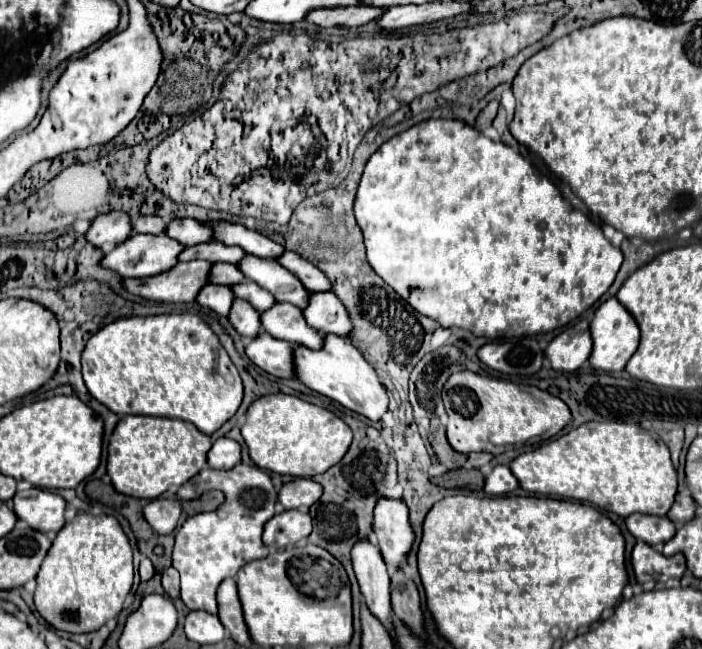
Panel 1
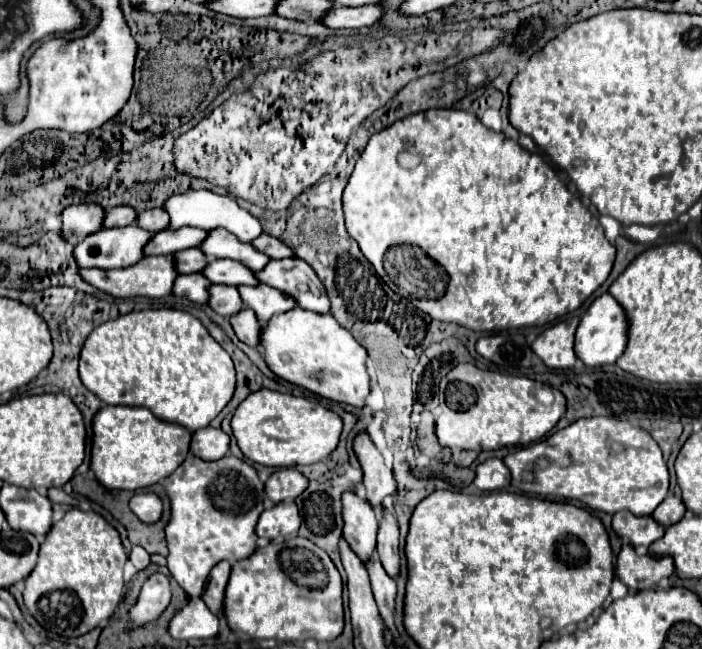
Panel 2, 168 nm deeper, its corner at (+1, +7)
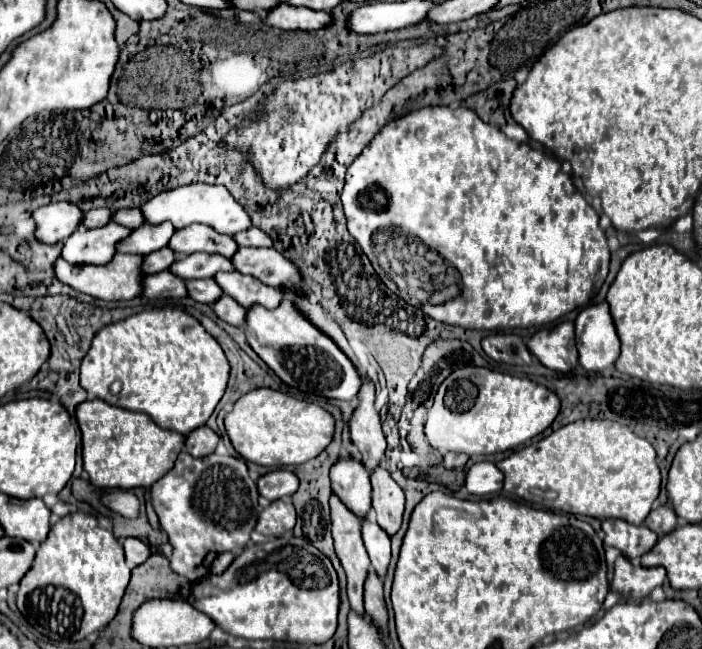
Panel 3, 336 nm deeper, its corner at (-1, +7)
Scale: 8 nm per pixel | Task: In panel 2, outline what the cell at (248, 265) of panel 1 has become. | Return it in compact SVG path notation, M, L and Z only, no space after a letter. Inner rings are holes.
M224 228L208 230L208 236L200 242L198 248L204 252L204 256L208 260L232 258L232 260L238 260L240 264L244 264L246 268L250 268L252 272L256 272L256 270L264 268L264 264L268 264L268 256L264 256L262 252L256 252L256 248L252 248L252 244L244 244L244 242L236 240L236 236L232 236Z

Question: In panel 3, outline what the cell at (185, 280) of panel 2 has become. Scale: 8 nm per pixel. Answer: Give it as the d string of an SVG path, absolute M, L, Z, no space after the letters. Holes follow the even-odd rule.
M158 272L144 278L144 298L186 298L186 282L172 272Z

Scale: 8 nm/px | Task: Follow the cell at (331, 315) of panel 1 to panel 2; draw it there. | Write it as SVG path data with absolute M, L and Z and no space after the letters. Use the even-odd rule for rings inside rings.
M296 256L284 260L268 260L268 264L256 272L256 278L292 296L304 310L320 314L328 312L328 296L324 286L320 284L316 272L312 272L312 268Z

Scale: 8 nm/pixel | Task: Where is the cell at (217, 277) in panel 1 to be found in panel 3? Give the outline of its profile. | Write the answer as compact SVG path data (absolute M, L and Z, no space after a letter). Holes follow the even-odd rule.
M162 248L160 252L152 252L148 256L144 256L144 272L146 274L156 274L162 270L170 270L170 264L174 264L176 256L170 248Z

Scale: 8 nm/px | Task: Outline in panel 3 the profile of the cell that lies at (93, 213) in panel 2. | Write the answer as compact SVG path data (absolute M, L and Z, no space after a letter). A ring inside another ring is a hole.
M58 202L38 208L32 218L38 224L36 238L44 244L56 244L68 236L72 236L82 224L84 212L70 202Z

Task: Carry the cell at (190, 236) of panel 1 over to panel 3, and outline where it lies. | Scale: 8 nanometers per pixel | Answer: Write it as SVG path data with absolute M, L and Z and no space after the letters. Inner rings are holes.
M130 208L130 210L118 210L112 214L112 220L134 230L134 228L140 228L142 222L144 222L144 216L142 216L142 210L140 208Z

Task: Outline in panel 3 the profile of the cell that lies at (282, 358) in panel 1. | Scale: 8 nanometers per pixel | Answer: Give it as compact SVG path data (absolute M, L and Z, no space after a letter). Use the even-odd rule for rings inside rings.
M226 294L214 304L214 312L220 320L224 320L232 326L242 326L246 322L246 308L242 308L234 298L230 298Z

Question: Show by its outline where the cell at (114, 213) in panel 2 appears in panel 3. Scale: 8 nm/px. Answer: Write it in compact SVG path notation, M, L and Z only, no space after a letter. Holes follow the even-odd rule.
M98 208L98 210L90 210L84 214L84 220L82 220L82 230L84 228L100 228L100 226L106 226L110 222L110 210L106 208Z

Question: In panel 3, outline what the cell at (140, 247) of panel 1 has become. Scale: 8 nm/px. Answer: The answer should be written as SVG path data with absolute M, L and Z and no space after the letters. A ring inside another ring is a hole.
M114 222L102 228L74 232L62 248L62 258L70 264L108 264L116 254L118 240L126 236L130 236L130 228Z

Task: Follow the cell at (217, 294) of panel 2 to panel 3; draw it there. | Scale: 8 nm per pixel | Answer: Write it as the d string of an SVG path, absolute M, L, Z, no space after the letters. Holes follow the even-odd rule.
M186 280L186 288L190 292L190 298L202 304L214 304L218 296L224 296L222 288L218 288L214 280Z

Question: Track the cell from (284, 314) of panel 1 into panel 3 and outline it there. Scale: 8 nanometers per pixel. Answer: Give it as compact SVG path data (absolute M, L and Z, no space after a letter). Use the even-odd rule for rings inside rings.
M218 272L214 280L244 308L252 308L254 304L264 308L278 308L278 304L284 300L284 294L276 288L270 288L260 280L254 280L254 276L244 276L240 272Z

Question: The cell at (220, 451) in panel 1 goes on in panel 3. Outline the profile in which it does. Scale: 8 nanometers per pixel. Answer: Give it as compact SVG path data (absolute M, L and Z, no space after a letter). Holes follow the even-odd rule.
M200 426L186 436L186 452L196 458L204 458L216 450L218 442L220 442L220 436L212 428Z

